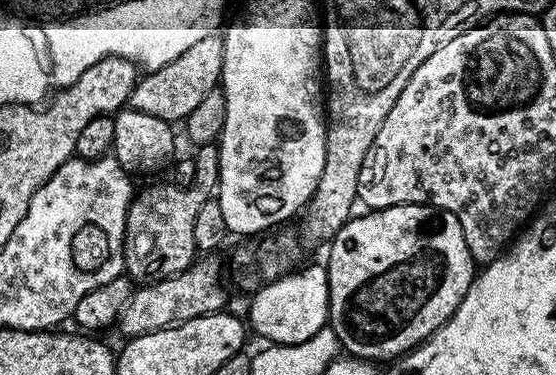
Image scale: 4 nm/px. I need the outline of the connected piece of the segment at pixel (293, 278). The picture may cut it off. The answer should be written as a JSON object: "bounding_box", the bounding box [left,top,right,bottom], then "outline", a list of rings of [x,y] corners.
{"bounding_box":[248,266,329,347],"outline":[[[324,266],[294,270],[279,279],[268,280],[252,292],[249,303],[248,326],[257,335],[269,339],[270,344],[286,347],[299,345],[315,333],[322,331],[329,322],[329,273]]]}

